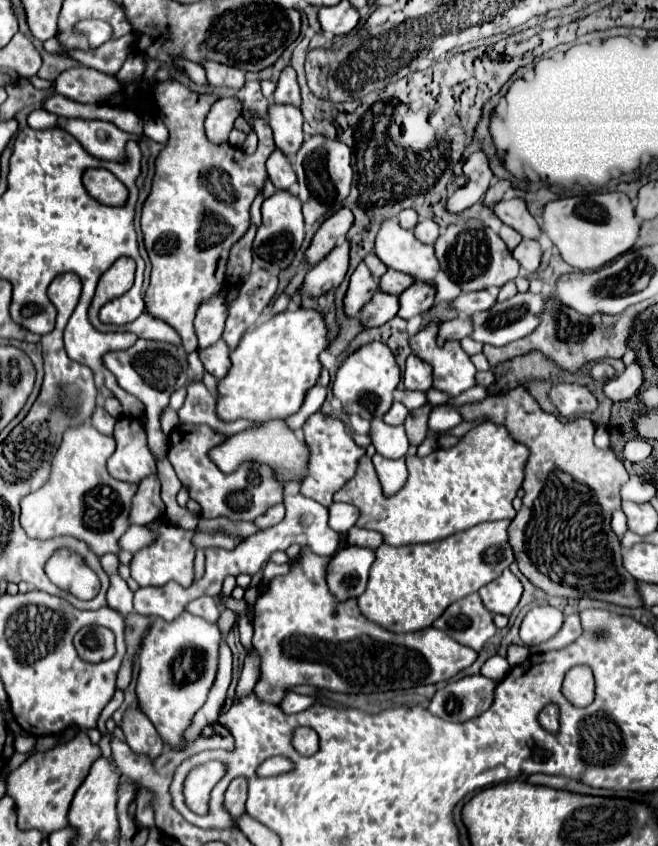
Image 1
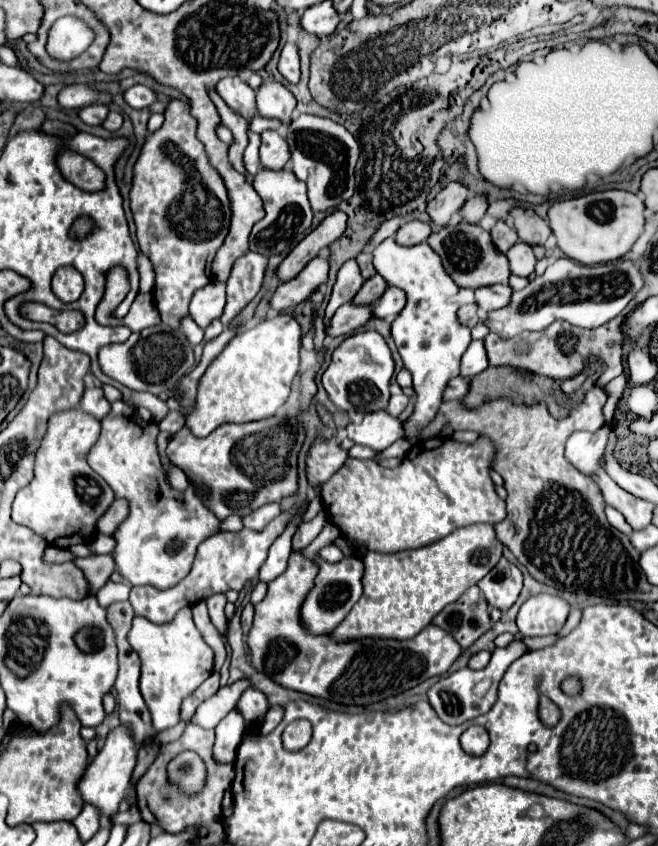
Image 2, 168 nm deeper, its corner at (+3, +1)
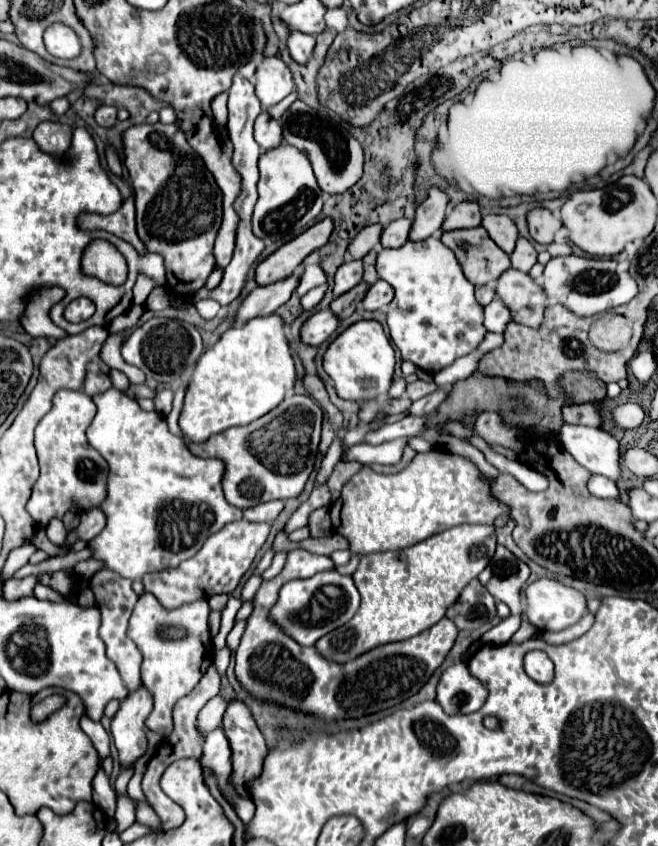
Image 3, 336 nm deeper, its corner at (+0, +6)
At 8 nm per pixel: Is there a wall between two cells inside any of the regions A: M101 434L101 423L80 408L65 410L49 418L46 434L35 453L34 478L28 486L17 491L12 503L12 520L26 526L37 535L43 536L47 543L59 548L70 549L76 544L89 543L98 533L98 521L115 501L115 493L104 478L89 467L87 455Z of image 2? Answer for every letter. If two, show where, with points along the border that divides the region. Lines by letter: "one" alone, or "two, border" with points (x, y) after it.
A: one

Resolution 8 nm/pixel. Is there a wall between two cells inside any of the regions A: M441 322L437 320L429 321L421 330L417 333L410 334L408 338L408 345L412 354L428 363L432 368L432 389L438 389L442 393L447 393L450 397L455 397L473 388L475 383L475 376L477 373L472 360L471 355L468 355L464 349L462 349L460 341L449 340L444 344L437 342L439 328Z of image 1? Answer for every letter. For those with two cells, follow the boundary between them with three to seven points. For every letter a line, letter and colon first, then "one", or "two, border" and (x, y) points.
A: one

